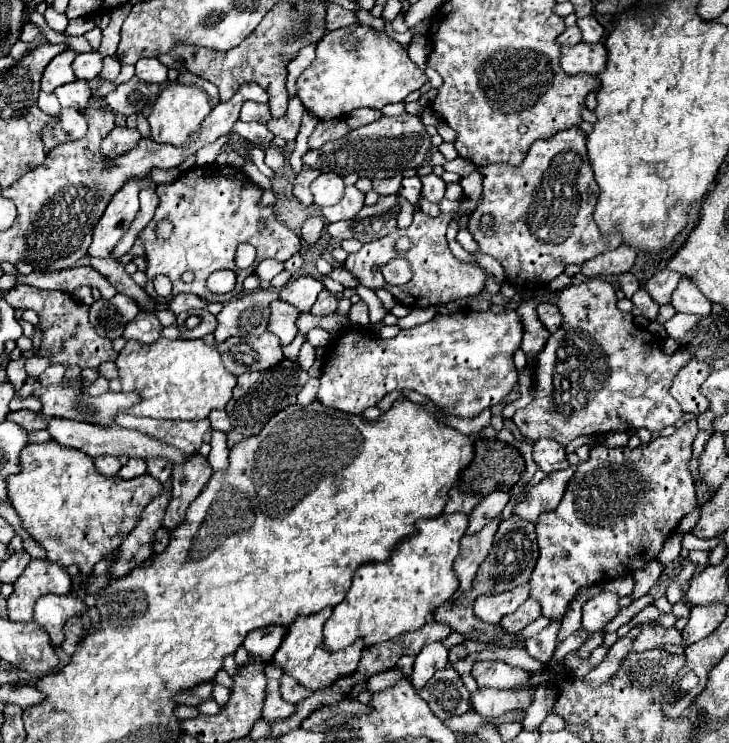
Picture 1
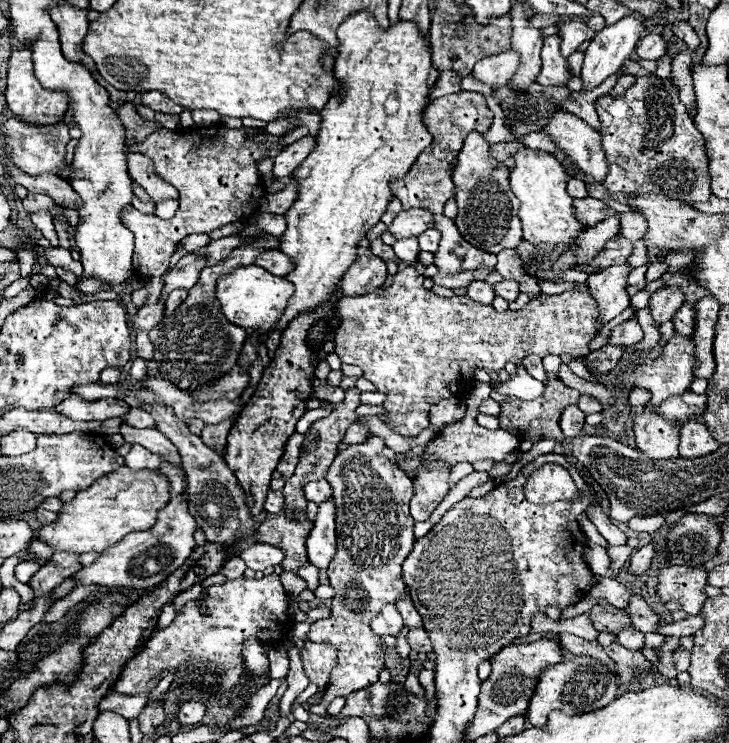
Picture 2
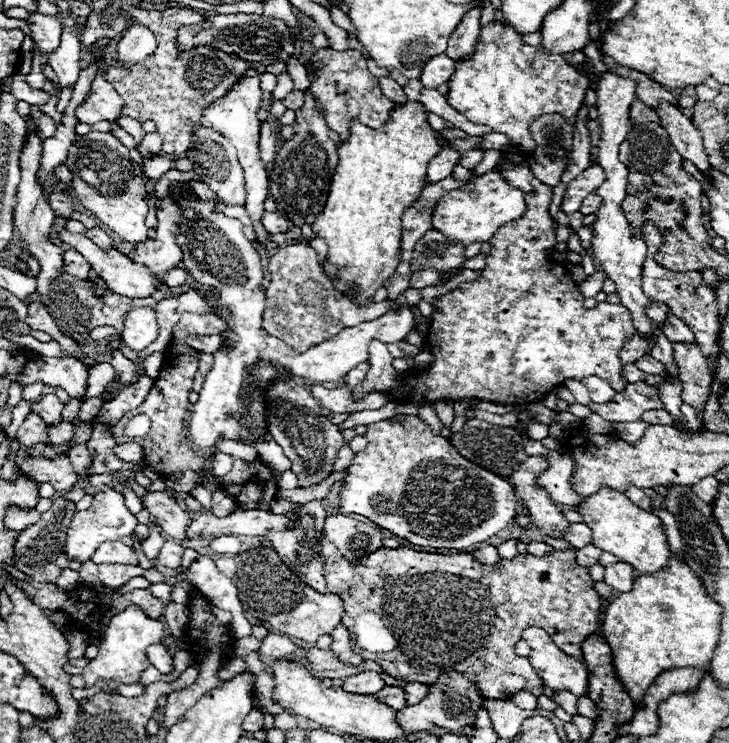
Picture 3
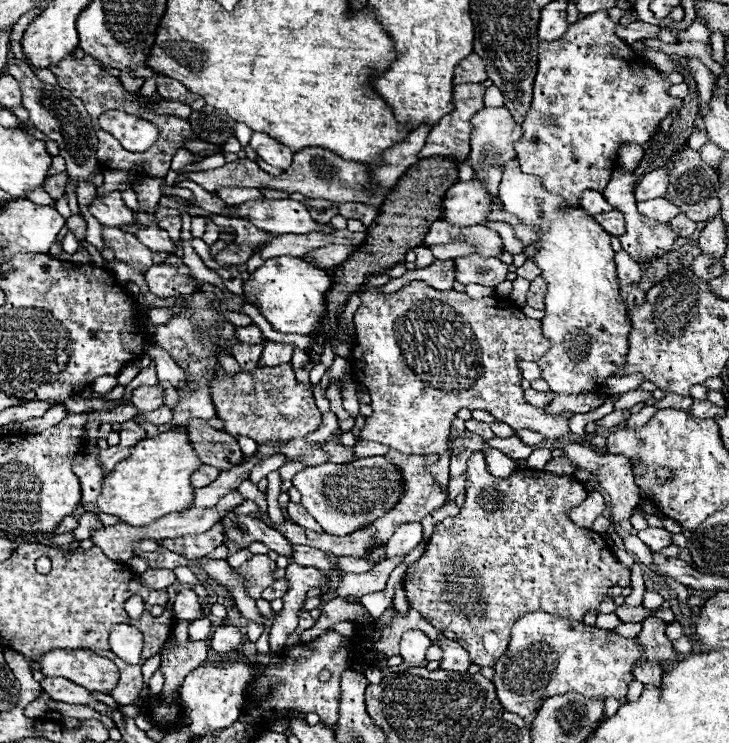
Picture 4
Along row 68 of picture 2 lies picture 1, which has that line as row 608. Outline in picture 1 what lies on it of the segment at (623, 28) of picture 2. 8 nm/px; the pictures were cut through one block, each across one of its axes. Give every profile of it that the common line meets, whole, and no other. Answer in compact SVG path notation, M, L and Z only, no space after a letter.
M596 594L582 606L582 628L586 632L598 632L618 614L618 596L614 594Z

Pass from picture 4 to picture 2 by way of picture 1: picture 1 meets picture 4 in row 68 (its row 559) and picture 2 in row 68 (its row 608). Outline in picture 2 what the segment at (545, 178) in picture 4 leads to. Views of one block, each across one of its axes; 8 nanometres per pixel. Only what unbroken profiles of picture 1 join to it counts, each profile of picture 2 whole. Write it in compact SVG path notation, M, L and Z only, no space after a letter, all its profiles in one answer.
M552 34L552 36L544 38L542 70L536 78L536 82L542 86L564 86L568 78L570 78L568 64L560 56L560 38L556 34Z

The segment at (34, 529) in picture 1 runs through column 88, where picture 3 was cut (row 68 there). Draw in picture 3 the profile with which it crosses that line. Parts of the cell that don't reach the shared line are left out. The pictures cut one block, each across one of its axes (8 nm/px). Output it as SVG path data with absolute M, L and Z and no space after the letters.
M488 24L480 30L480 42L470 60L458 62L448 82L448 102L474 124L490 126L494 132L506 134L522 152L532 154L536 142L530 134L530 120L542 114L566 114L574 118L584 102L588 78L566 64L562 55L552 54L543 47L522 42L510 26Z

